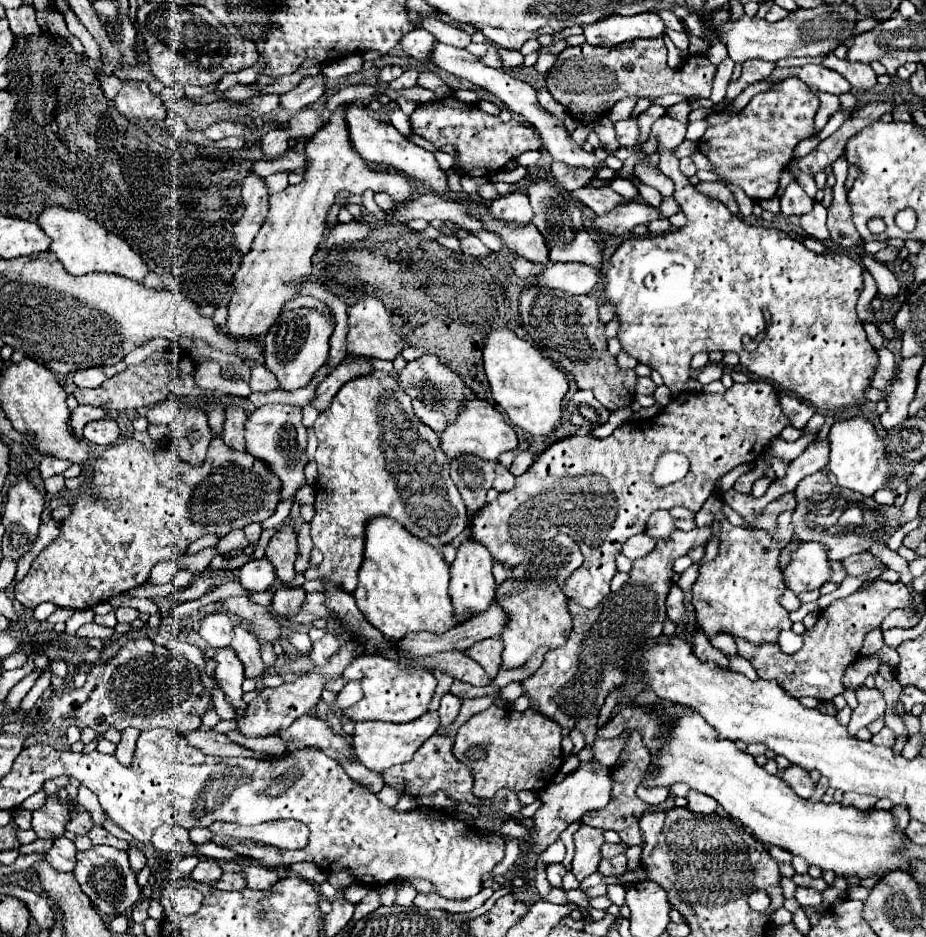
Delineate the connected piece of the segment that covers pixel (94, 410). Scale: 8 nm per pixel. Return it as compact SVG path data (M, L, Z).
M79 405L77 409L73 409L73 411L71 411L71 427L75 427L77 435L81 435L83 425L87 425L89 421L105 419L105 417L113 417L113 411L111 411L111 409L105 409L105 407Z

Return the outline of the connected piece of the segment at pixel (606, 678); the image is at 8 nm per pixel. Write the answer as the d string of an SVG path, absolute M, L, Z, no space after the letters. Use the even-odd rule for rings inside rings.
M711 525L693 531L675 531L669 539L657 541L655 549L633 561L629 581L621 591L609 593L595 609L585 609L577 601L569 599L567 609L573 619L573 629L567 643L545 655L543 665L523 681L525 695L533 699L531 707L543 711L549 719L561 727L577 727L585 735L585 743L591 745L597 733L597 717L605 697L627 679L627 665L635 651L647 641L655 639L663 631L665 623L665 599L673 587L673 563L677 557L687 555L691 547L705 545L711 537Z

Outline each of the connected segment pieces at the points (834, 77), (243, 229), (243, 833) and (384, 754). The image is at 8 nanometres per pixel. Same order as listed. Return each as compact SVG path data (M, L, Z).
M803 65L803 67L789 67L789 69L775 69L769 77L763 79L763 83L777 83L783 81L785 77L797 75L803 79L809 87L815 87L821 93L833 93L833 95L843 95L851 89L851 85L837 73L831 71L823 65Z
M251 171L243 179L241 195L245 203L245 213L243 213L243 219L235 225L233 247L239 253L247 253L251 249L251 239L257 235L269 211L269 193L267 193L263 177Z
M291 819L289 821L267 821L267 823L259 823L251 827L241 827L235 823L219 821L219 823L213 823L209 831L217 835L231 835L237 839L259 841L259 843L273 845L279 849L299 849L299 847L305 847L309 839L307 827Z
M427 711L415 721L409 723L383 723L383 721L363 721L355 723L355 733L353 733L353 747L357 753L359 763L363 763L367 769L381 773L387 767L407 763L413 753L435 733L435 727L439 727L439 715L437 711Z

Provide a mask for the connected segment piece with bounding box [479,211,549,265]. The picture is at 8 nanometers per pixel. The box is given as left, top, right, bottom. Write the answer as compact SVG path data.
M479 211L479 215L483 215L483 227L487 231L499 233L507 249L525 257L527 261L549 265L547 247L545 247L543 237L539 235L539 229L535 225L511 227L511 223L499 223L499 219L491 219L491 215L487 215L487 211Z

